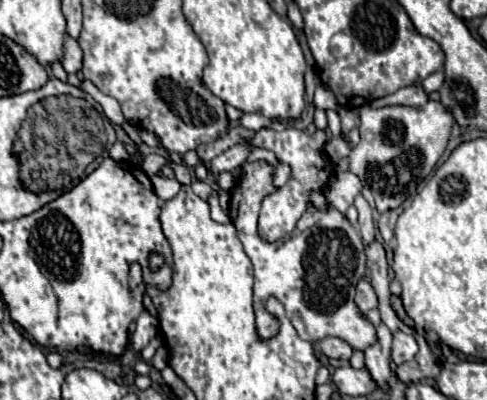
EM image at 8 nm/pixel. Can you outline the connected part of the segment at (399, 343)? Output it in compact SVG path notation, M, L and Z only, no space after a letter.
M393 333L393 345L391 345L391 361L395 365L401 365L405 361L411 361L417 353L417 341L407 333Z

